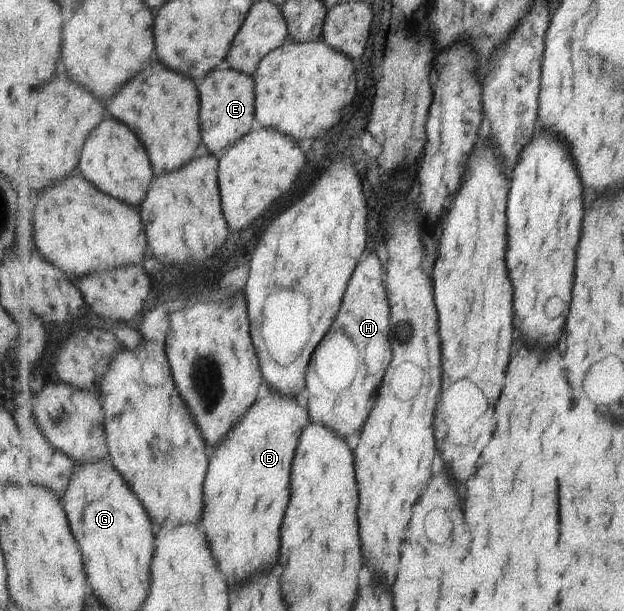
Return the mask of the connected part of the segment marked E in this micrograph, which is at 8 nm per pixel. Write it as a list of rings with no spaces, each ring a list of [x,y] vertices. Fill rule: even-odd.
[[[226,64],[212,71],[199,82],[202,139],[213,155],[221,155],[227,147],[243,139],[257,126],[256,81],[250,75],[237,71]]]

